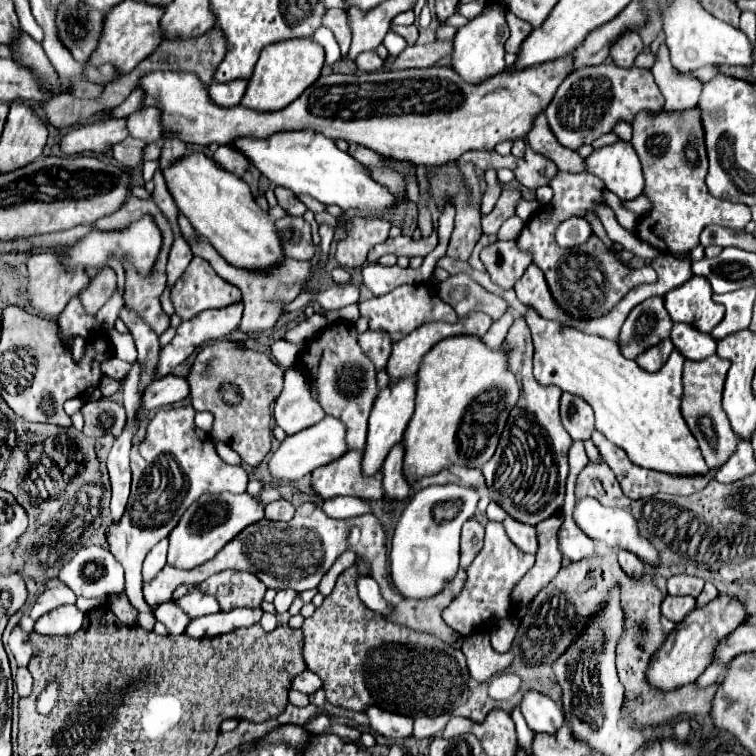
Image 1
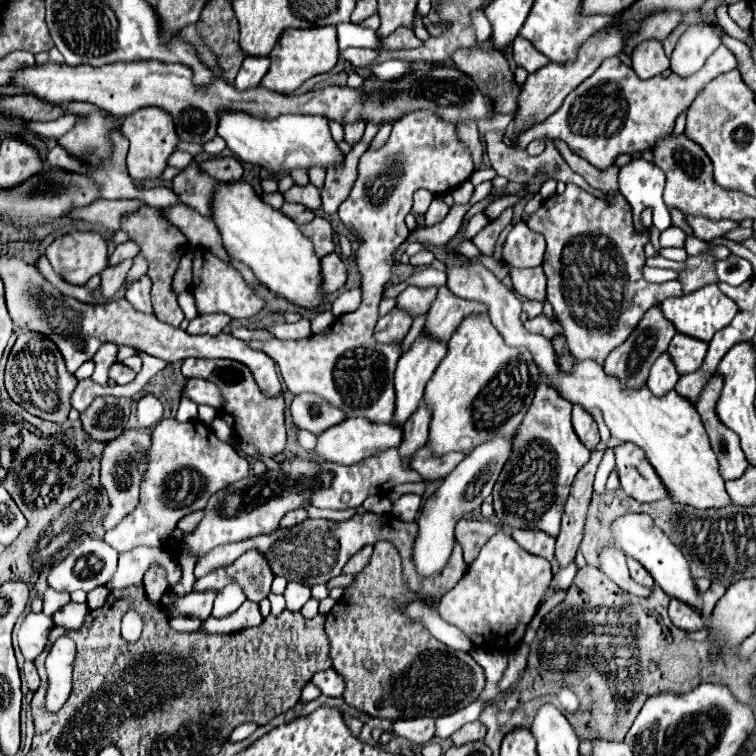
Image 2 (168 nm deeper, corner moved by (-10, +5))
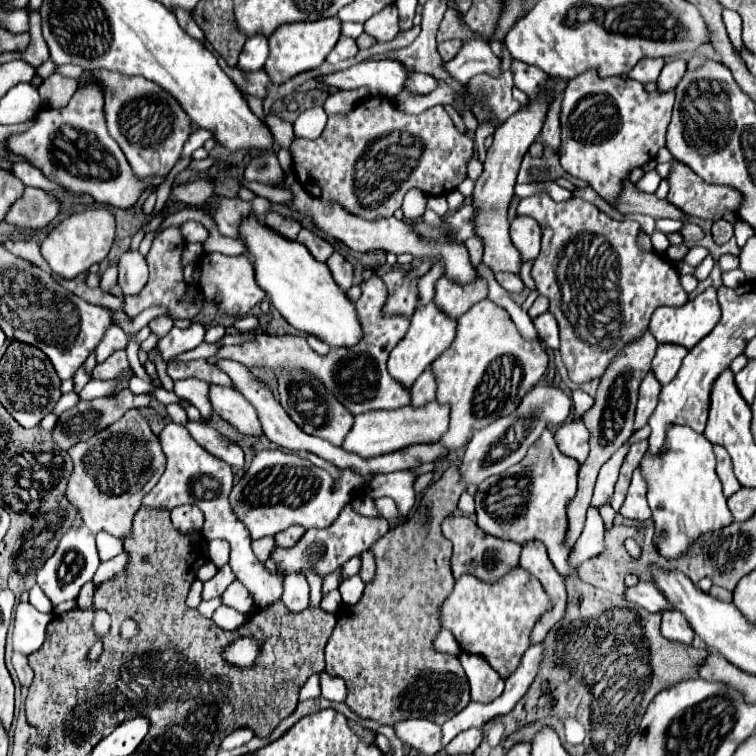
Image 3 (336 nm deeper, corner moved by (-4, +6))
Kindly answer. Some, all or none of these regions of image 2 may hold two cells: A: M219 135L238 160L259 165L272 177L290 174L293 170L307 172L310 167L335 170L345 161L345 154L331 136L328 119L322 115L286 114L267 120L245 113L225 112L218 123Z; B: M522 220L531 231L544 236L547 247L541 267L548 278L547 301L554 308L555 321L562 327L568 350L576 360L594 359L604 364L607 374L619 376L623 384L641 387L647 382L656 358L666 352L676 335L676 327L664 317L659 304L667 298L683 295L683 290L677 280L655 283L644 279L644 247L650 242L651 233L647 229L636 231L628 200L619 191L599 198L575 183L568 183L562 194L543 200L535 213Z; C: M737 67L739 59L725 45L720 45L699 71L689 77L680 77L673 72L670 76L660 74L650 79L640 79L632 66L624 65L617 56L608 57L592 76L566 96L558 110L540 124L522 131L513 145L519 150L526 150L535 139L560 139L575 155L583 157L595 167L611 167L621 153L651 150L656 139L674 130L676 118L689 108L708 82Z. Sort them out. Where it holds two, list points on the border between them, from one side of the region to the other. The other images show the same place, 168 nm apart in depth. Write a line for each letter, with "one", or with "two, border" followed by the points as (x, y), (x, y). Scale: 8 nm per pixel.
A: one
B: two, border (658, 305), (654, 304), (639, 319), (625, 339), (605, 357), (603, 363)
C: one

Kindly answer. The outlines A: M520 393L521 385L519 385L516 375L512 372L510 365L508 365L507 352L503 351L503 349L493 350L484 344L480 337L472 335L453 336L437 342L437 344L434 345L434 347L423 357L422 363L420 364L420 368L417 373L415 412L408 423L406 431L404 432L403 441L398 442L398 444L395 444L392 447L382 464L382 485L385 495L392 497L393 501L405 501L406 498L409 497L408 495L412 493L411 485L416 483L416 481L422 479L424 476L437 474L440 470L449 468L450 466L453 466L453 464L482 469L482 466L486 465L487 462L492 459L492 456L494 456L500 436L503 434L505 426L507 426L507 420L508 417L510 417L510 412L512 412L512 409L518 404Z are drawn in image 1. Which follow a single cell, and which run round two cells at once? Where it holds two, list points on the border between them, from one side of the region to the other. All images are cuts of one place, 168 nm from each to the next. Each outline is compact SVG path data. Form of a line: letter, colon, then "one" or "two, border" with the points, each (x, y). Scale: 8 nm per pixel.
A: two, border (403, 441), (402, 470), (406, 481), (410, 485)

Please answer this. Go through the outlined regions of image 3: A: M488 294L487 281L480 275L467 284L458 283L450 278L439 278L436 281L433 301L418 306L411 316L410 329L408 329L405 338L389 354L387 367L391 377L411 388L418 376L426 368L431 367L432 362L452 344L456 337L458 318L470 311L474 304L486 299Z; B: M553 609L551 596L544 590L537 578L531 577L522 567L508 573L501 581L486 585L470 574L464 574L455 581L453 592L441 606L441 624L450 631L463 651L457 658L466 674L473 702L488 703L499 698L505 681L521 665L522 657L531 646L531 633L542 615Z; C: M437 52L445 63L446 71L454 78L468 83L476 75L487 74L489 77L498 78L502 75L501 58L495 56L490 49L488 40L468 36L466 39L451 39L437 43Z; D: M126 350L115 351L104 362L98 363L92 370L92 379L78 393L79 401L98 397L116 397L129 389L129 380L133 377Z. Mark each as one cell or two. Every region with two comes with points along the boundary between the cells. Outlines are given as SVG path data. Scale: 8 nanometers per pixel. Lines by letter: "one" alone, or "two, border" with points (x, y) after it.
A: two, border (433, 300), (448, 316), (456, 321)
B: two, border (463, 651), (479, 655), (504, 681)
C: two, border (463, 40), (455, 55), (444, 62)
D: two, border (92, 379), (116, 379), (118, 381), (107, 396)

